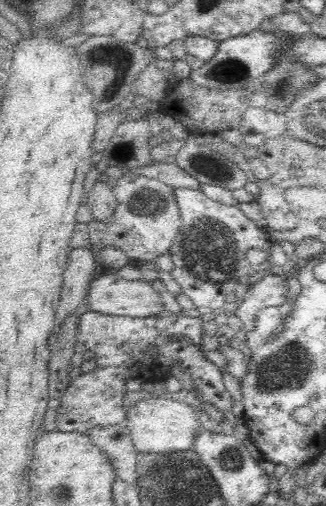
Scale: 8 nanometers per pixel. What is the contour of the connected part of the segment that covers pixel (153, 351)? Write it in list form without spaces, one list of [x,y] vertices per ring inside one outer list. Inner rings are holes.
[[[93,310],[81,314],[77,319],[76,342],[83,344],[87,349],[95,351],[97,367],[87,373],[81,373],[71,379],[67,391],[60,397],[57,407],[56,427],[59,431],[81,432],[86,434],[91,428],[107,427],[123,424],[126,419],[126,407],[123,406],[123,394],[127,379],[141,379],[144,381],[162,381],[169,374],[169,368],[175,361],[185,368],[192,377],[194,385],[198,387],[200,396],[209,401],[218,410],[229,411],[233,400],[221,378],[221,371],[215,364],[201,356],[201,315],[169,315],[165,317],[129,317],[123,315],[105,315]],[[171,335],[185,335],[185,341],[171,341]]]

